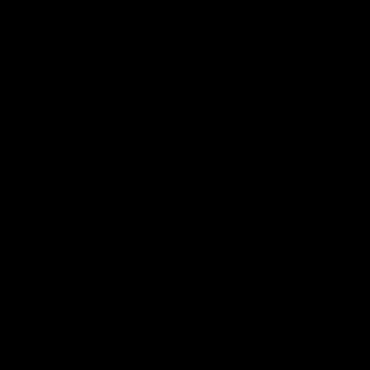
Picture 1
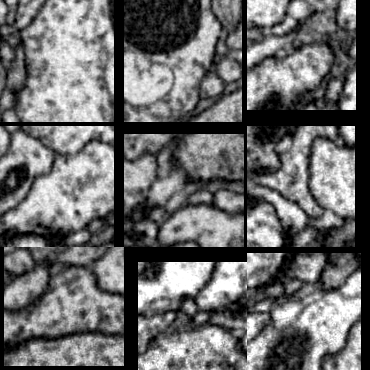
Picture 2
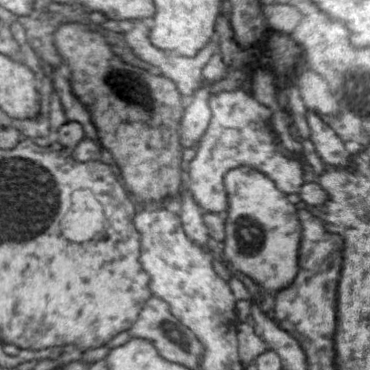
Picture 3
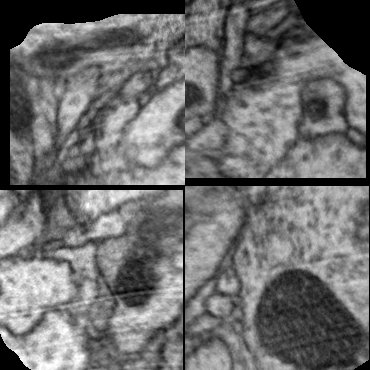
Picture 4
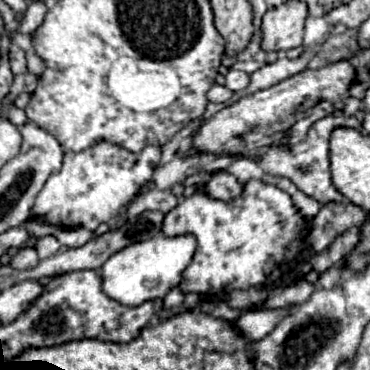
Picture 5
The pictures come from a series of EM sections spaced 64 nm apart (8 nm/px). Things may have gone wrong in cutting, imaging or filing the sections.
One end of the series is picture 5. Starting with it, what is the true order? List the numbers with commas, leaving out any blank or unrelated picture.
5, 2, 3, 4

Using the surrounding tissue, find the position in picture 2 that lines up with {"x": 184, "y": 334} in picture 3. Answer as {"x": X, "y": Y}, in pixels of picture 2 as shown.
{"x": 22, "y": 183}

